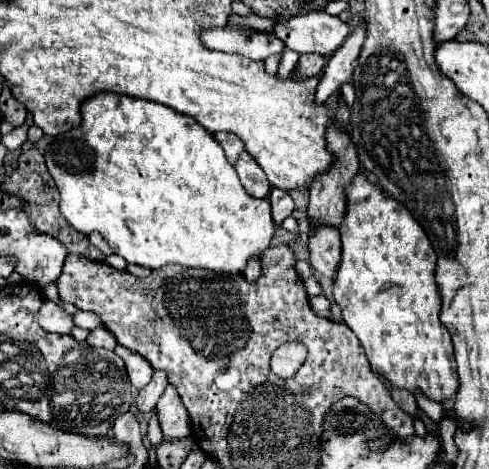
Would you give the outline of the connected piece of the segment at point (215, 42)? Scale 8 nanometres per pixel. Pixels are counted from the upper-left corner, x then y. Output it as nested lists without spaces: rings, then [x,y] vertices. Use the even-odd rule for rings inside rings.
[[[239,28],[201,30],[201,42],[209,50],[241,54],[241,56],[253,58],[257,62],[263,62],[269,54],[283,56],[283,48],[285,48],[285,44],[271,32],[245,34]]]

